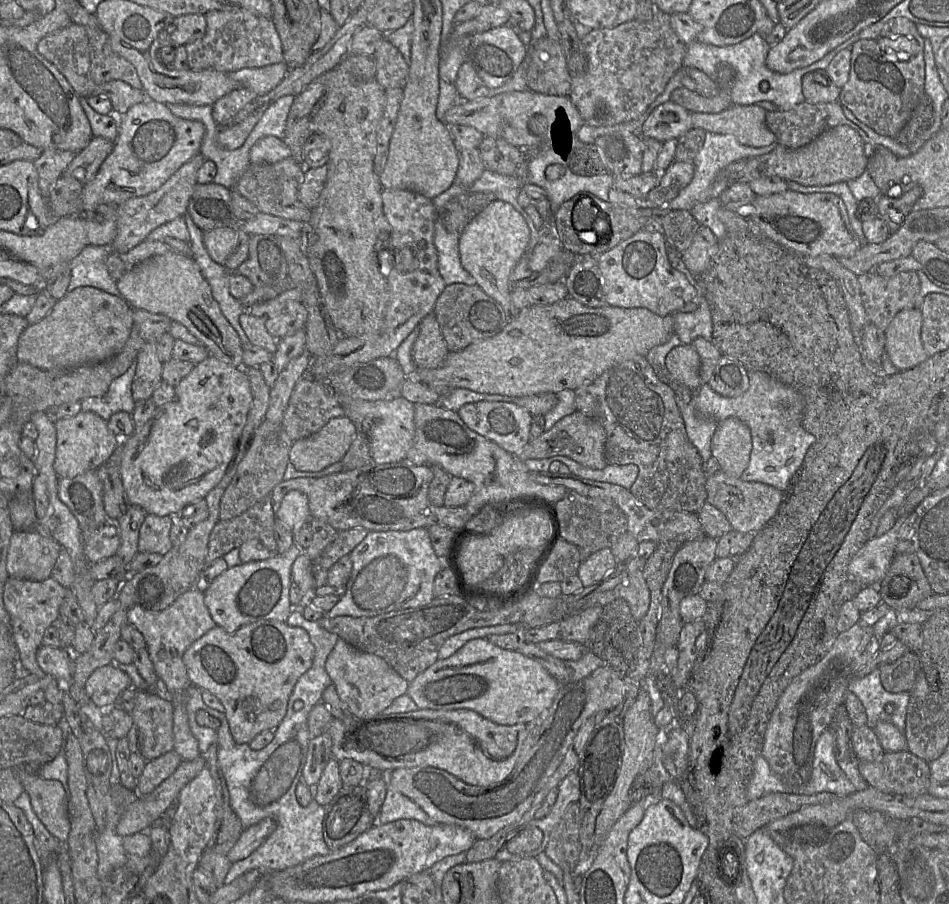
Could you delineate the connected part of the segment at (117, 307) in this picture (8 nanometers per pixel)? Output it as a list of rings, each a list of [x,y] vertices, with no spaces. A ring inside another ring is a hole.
[[[84,286],[66,293],[39,322],[28,325],[18,340],[18,362],[46,371],[67,370],[109,360],[125,346],[133,328],[133,308],[121,297]]]

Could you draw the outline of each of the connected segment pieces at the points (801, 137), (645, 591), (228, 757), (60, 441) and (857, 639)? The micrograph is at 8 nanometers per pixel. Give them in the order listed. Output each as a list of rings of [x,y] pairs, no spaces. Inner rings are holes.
[[[804,101],[785,111],[769,111],[766,113],[766,124],[776,137],[778,145],[796,149],[809,144],[824,131],[835,126],[851,127],[862,139],[866,156],[869,158],[875,149],[872,140],[853,122],[846,118],[843,106],[837,102],[811,104]]]
[[[635,556],[623,564],[628,577],[627,581],[613,590],[617,590],[618,597],[627,602],[632,617],[640,622],[646,615],[650,603],[650,591],[643,578],[643,568],[647,560]]]
[[[294,608],[285,622],[308,632],[315,653],[312,666],[296,682],[288,701],[287,712],[275,729],[274,739],[267,746],[254,750],[249,743],[235,742],[225,712],[208,706],[202,698],[202,690],[199,687],[191,684],[182,695],[189,727],[198,741],[199,750],[206,752],[212,744],[218,746],[219,765],[227,782],[230,804],[242,826],[246,829],[267,817],[274,818],[277,822],[276,829],[257,849],[248,857],[231,864],[225,877],[225,884],[231,883],[251,870],[260,872],[283,870],[332,851],[323,837],[325,806],[320,805],[315,799],[307,806],[301,806],[296,797],[296,788],[302,778],[309,742],[312,739],[308,728],[308,715],[311,709],[322,701],[324,690],[333,684],[325,669],[325,663],[339,636],[325,630],[318,621],[307,620],[300,608]],[[198,710],[204,710],[210,716],[218,718],[220,726],[213,729],[199,725],[196,720]]]
[[[80,411],[73,417],[66,417],[54,423],[56,449],[54,470],[60,478],[73,478],[88,470],[97,469],[119,445],[121,439],[108,428],[107,421],[94,412]]]
[[[858,621],[847,631],[838,634],[829,652],[818,663],[797,676],[780,696],[766,728],[761,756],[767,760],[771,770],[785,784],[801,787],[809,782],[816,743],[822,732],[829,729],[837,708],[843,705],[850,680],[880,651],[879,641],[874,636],[872,626]]]

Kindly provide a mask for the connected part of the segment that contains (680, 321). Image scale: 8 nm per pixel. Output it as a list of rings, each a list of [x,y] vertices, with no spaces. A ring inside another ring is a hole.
[[[698,295],[697,309],[693,312],[677,312],[674,316],[674,334],[682,344],[690,344],[697,337],[711,341],[713,323],[711,311],[703,296]]]

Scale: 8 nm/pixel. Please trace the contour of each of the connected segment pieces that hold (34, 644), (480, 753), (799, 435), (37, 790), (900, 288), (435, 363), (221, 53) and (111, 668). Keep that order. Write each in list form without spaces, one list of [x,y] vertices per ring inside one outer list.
[[[9,577],[3,584],[5,608],[10,616],[13,639],[18,648],[18,665],[21,672],[39,677],[49,676],[40,668],[36,654],[43,645],[43,635],[47,628],[59,617],[60,605],[68,591],[53,577],[34,580],[29,578]]]
[[[418,709],[389,715],[380,713],[372,718],[344,721],[333,718],[327,732],[332,740],[332,756],[338,761],[353,759],[365,768],[387,773],[398,768],[434,767],[475,786],[489,786],[507,778],[515,766],[527,736],[525,724],[499,725],[468,709]]]
[[[748,371],[748,375],[749,387],[742,395],[733,398],[721,396],[706,383],[693,391],[692,405],[700,416],[717,422],[730,417],[744,422],[751,432],[752,450],[740,479],[761,482],[784,491],[815,441],[815,437],[802,426],[804,399],[794,388],[764,372]]]
[[[13,768],[30,796],[33,811],[49,833],[65,844],[70,831],[68,795],[57,780],[42,779],[37,773]]]
[[[872,270],[859,275],[858,282],[869,322],[883,331],[897,313],[914,307],[920,290],[919,276],[915,271],[884,277]]]
[[[433,313],[421,320],[418,332],[412,348],[412,358],[417,369],[428,370],[441,367],[449,351]]]
[[[242,8],[211,10],[205,17],[207,27],[203,38],[185,45],[189,69],[212,69],[231,73],[239,69],[261,68],[284,61],[282,42],[272,18]]]
[[[114,662],[96,669],[88,678],[85,690],[93,703],[106,709],[114,705],[119,695],[130,686],[131,678]]]

